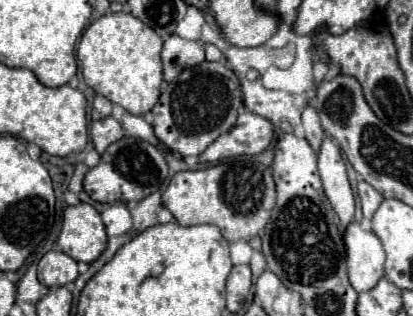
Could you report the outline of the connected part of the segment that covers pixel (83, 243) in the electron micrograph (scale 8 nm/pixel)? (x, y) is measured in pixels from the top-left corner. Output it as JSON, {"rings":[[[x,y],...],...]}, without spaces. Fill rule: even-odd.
{"rings":[[[89,203],[67,207],[57,243],[59,249],[65,251],[71,259],[93,263],[107,247],[105,225],[99,211]]]}

